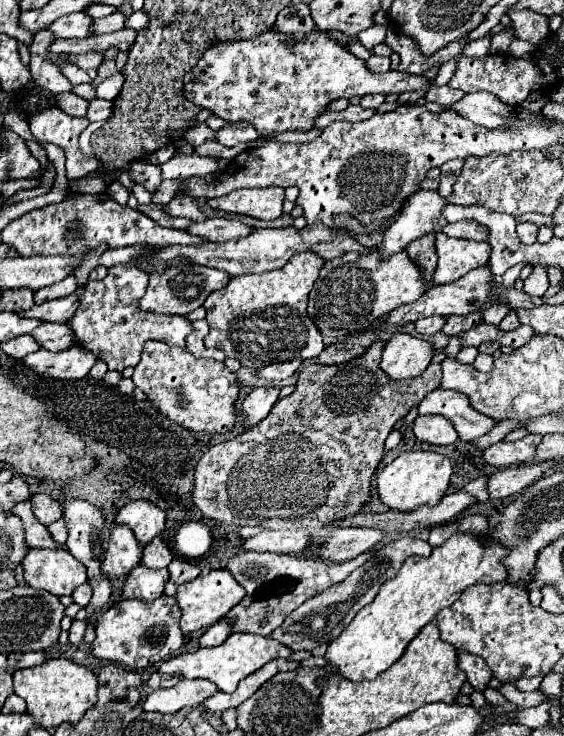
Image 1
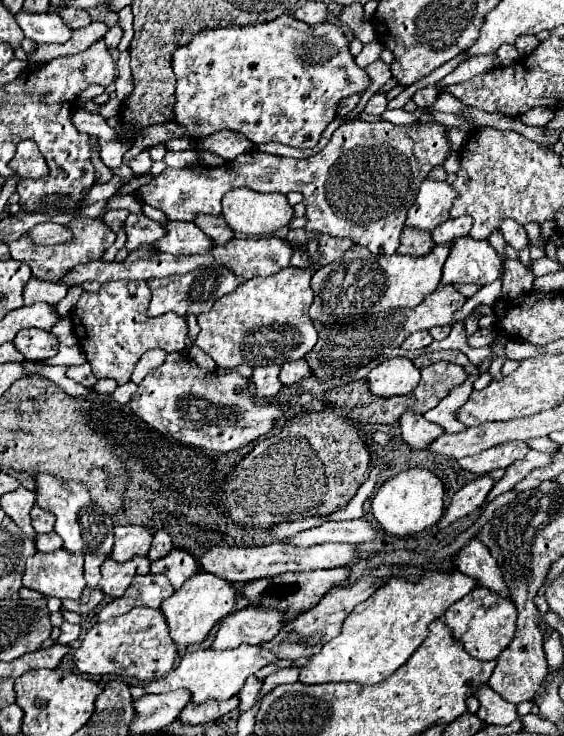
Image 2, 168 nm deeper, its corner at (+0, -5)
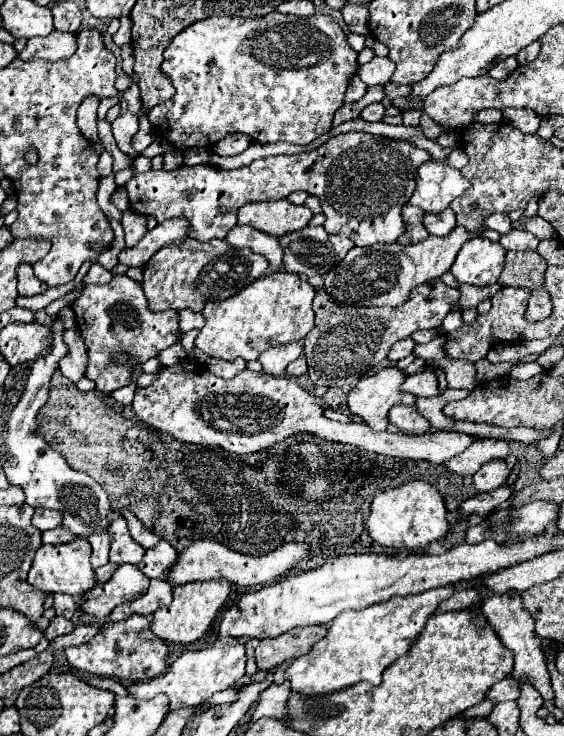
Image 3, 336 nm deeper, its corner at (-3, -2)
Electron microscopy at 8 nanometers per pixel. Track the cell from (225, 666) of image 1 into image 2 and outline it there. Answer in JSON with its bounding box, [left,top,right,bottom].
[145,644,277,704]

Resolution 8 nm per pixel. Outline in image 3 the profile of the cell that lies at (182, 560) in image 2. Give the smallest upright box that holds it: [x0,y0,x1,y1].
[138,541,178,579]

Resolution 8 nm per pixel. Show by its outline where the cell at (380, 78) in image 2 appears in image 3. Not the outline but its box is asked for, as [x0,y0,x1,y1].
[358,57,394,85]

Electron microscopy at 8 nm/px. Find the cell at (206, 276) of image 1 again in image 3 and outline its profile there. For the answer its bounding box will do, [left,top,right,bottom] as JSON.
[144,239,268,311]

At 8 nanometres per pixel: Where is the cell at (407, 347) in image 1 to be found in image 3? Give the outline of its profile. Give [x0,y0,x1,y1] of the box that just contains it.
[348,365,416,431]

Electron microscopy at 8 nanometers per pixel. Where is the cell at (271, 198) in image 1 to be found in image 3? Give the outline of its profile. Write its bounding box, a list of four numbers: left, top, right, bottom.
[238,199,312,237]

